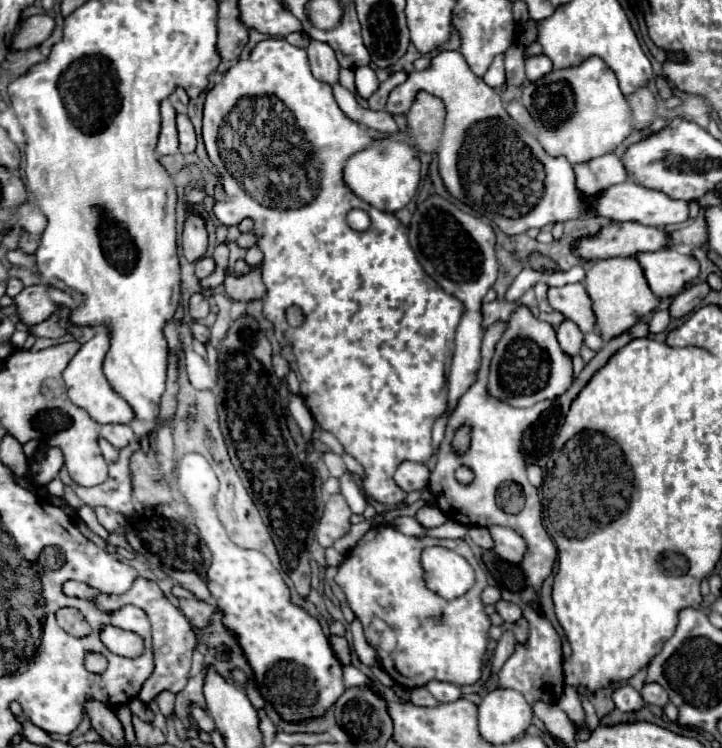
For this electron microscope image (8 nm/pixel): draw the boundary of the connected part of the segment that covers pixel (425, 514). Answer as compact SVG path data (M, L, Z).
M423 506L423 508L419 508L415 518L425 528L437 528L437 526L441 526L441 524L447 522L447 516L437 506Z

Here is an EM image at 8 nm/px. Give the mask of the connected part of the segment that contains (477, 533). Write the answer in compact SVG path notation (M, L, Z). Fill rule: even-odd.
M471 526L469 528L469 536L471 540L481 546L481 548L493 548L493 538L491 538L491 532L483 526Z

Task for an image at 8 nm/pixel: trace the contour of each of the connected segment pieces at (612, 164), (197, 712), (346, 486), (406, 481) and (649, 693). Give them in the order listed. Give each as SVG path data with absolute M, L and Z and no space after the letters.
M613 152L591 158L587 162L579 162L573 168L577 174L577 188L585 192L585 196L593 196L607 186L627 180L627 172Z
M189 704L189 716L195 720L197 728L203 730L203 732L211 732L215 728L215 722L211 720L211 716L203 708L199 708L195 704Z
M345 472L339 478L339 482L341 482L341 494L345 496L351 512L353 514L363 514L365 508L367 508L367 500L365 500L365 496L361 494L361 490L359 490L359 486L355 482L355 476L351 472Z
M403 462L395 472L395 482L397 482L397 486L401 486L407 492L425 490L429 484L429 476L431 476L431 472L429 472L427 464Z
M657 682L645 684L643 690L641 690L641 696L643 696L643 700L647 704L655 704L655 706L665 706L669 702L669 696L667 696L665 688L661 684L657 684Z

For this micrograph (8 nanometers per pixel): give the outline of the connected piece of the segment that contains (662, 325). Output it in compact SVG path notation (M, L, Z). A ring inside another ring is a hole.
M667 310L655 312L653 318L651 318L651 322L649 322L649 332L651 332L651 334L659 334L659 332L663 332L667 326L669 326L669 312L667 312Z

